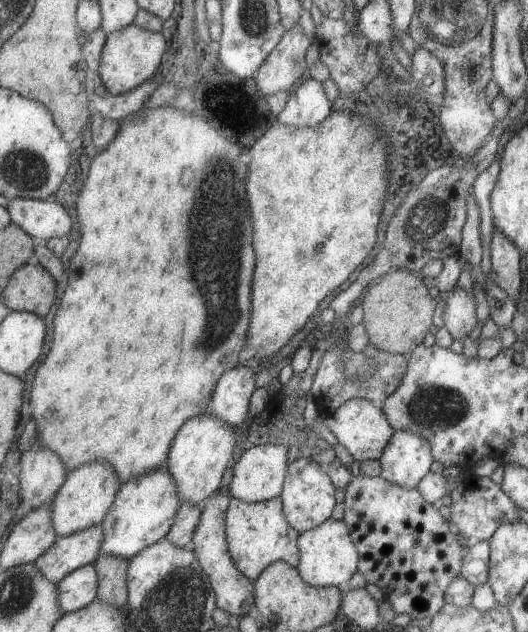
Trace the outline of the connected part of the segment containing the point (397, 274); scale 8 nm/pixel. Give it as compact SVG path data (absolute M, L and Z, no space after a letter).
M402 267L382 275L368 287L361 302L363 304L362 323L365 326L370 344L392 354L409 356L419 344L424 342L424 336L435 329L432 315L436 304L438 304L438 299L430 297L429 290L422 281L423 277L419 273Z

